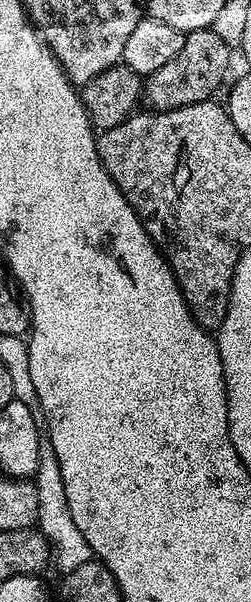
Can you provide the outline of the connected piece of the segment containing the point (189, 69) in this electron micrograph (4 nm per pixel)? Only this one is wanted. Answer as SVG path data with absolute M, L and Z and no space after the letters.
M211 27L187 32L182 41L182 49L175 57L166 61L166 65L162 65L162 69L154 69L154 73L150 73L143 80L142 95L146 103L149 103L149 108L152 111L173 111L182 109L186 105L209 102L215 96L212 94L223 85L224 78L228 75L228 62L232 59L232 51L233 48L226 41L222 41L222 37L218 37L218 33L214 33Z

